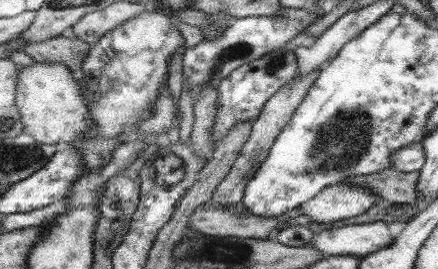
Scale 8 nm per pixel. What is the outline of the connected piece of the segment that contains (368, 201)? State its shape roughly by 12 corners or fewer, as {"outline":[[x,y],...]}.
{"outline":[[338,182],[299,206],[311,222],[357,217],[377,199]]}

